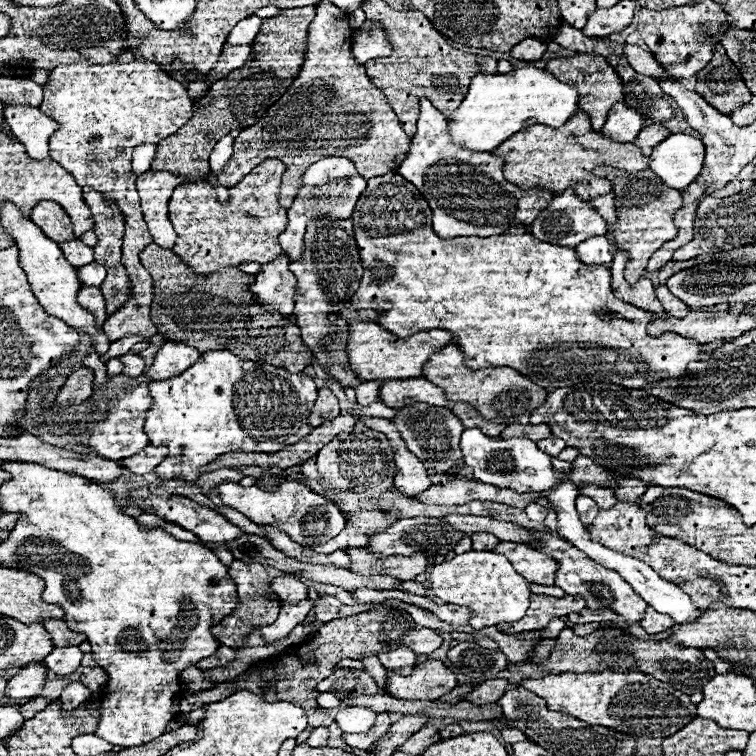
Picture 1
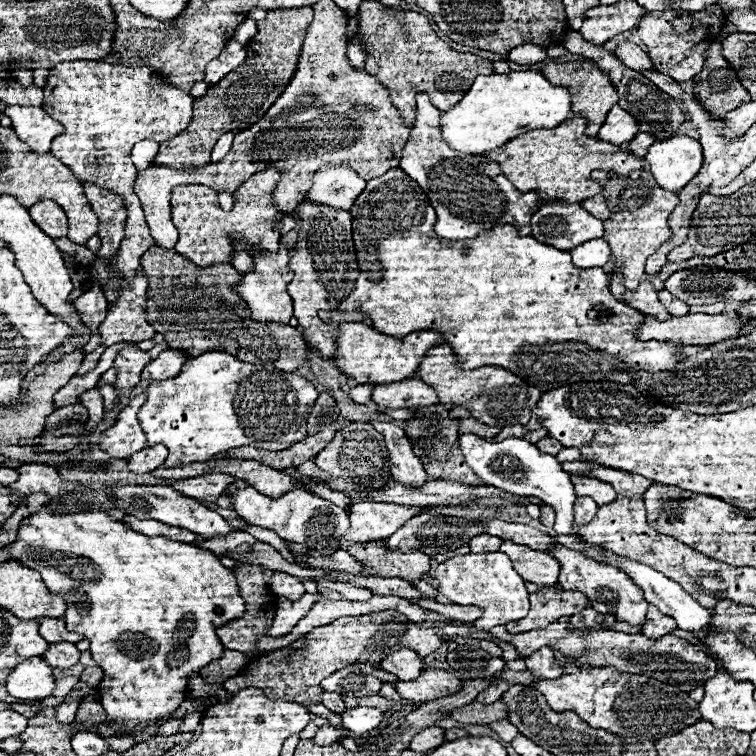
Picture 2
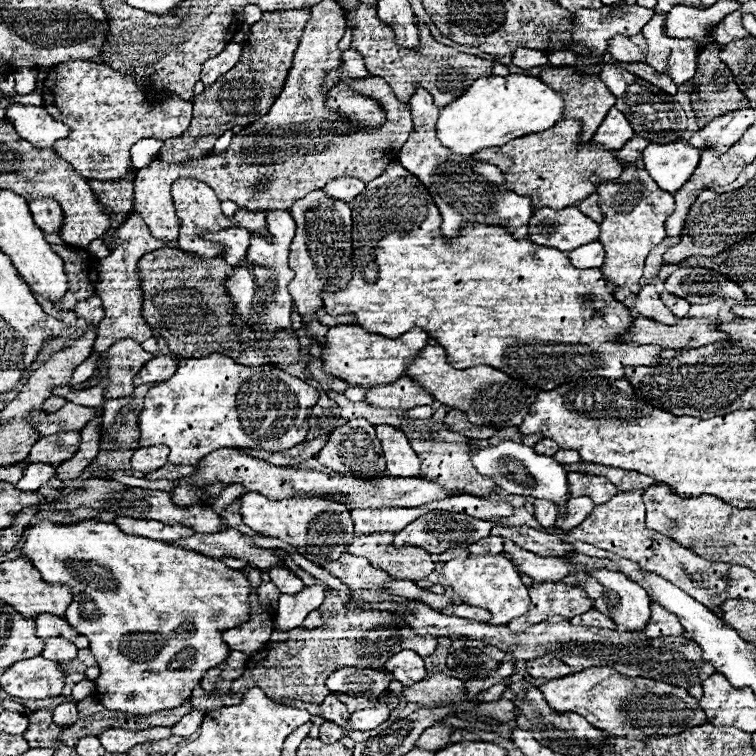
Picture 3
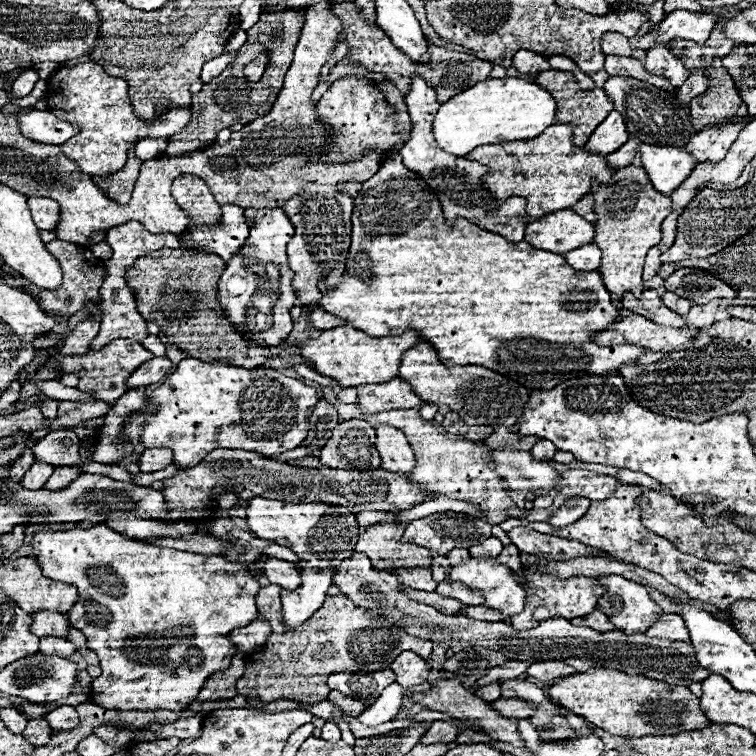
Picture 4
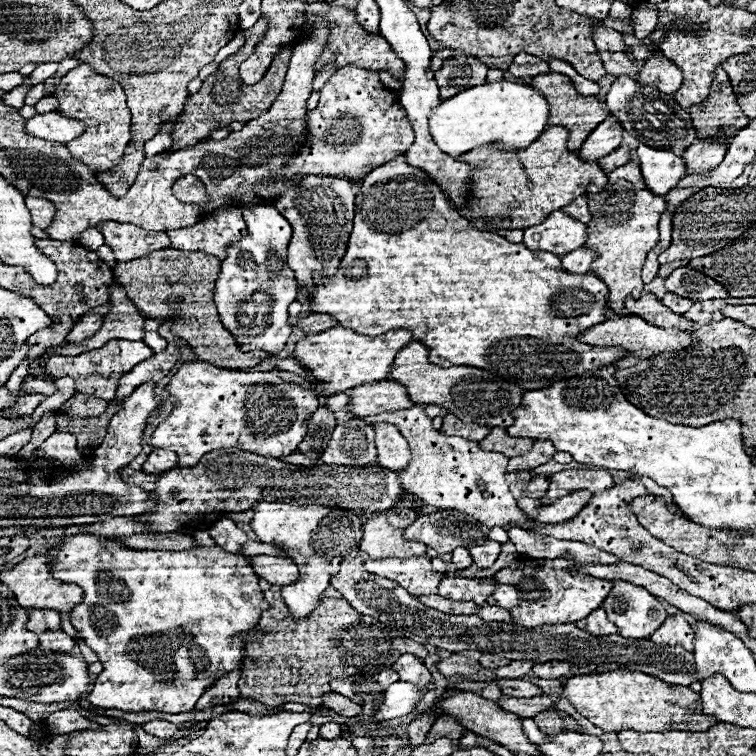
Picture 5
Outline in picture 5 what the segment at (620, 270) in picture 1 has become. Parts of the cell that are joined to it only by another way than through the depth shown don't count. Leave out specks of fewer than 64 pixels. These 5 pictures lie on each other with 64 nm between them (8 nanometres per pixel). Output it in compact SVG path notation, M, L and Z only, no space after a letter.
M644 294L638 300L628 298L626 310L628 310L628 314L638 314L640 318L646 318L646 322L650 322L652 326L674 326L674 328L688 330L688 332L694 330L694 322L690 322L682 314L674 314L672 310L662 306L662 302L654 294Z

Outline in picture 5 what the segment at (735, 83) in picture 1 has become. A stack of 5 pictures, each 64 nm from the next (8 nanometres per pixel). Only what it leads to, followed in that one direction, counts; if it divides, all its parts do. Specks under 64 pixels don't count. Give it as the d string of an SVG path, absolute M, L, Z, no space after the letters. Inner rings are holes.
M722 68L716 70L716 78L712 82L706 102L690 106L688 114L696 128L696 138L700 140L716 140L716 142L722 142L724 138L732 140L732 136L738 130L742 130L742 126L750 124L750 120L742 114L734 98L730 80ZM718 128L730 128L730 130L718 130Z

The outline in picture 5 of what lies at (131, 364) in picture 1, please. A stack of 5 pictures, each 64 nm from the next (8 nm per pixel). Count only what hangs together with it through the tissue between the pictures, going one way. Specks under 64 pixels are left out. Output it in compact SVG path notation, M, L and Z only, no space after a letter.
M110 340L98 350L90 350L86 354L78 356L56 356L52 354L46 360L46 372L52 374L54 378L64 378L70 376L76 382L76 390L82 394L94 394L96 398L104 398L108 402L114 400L118 378L130 370L130 366L136 366L142 362L142 358L150 358L154 354L142 340Z

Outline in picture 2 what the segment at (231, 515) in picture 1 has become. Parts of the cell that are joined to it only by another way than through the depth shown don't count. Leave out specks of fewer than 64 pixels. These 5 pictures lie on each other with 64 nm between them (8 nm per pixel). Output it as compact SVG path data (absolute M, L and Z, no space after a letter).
M244 522L244 527L248 533L252 534L260 542L265 542L273 546L280 554L289 562L294 562L295 559L290 554L284 541L272 530L258 528L257 526L250 526Z

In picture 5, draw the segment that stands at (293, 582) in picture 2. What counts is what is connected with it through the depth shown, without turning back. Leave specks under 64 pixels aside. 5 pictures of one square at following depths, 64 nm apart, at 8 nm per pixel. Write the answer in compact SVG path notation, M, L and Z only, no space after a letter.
M252 556L248 558L248 564L254 568L254 572L264 578L270 584L286 586L296 582L298 578L298 566L290 558L278 558L278 556Z

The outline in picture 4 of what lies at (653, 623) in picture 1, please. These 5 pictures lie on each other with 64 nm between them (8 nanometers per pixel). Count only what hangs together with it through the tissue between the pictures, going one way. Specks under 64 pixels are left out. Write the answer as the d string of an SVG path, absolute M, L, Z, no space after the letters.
M662 614L660 620L646 632L650 638L664 638L664 640L680 640L680 642L690 642L688 628L684 620L678 614Z

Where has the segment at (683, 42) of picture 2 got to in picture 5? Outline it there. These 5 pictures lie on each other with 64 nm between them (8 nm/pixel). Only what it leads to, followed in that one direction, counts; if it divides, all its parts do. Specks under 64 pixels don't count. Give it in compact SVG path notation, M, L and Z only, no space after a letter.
M654 54L644 62L636 82L642 86L656 86L662 94L674 94L682 82L682 74L670 60Z

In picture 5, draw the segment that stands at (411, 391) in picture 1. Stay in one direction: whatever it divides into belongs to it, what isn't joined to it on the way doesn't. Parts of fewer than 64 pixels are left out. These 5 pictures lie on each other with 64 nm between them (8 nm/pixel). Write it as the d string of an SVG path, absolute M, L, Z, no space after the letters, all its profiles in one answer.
M374 382L358 386L350 390L350 402L346 404L348 414L354 418L376 416L382 412L406 410L406 408L410 408L408 392L402 384L396 382Z

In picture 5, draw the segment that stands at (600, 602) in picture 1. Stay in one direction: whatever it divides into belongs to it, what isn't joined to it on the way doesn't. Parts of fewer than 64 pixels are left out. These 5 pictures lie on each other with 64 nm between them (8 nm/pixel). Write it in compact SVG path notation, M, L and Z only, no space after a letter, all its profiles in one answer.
M614 580L614 588L602 606L618 626L618 634L626 638L650 638L666 620L664 606L646 588L630 582Z

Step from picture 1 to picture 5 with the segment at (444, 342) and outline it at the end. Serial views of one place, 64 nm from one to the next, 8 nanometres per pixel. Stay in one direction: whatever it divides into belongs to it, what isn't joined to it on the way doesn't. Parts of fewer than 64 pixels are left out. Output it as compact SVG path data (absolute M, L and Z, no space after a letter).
M330 328L320 334L308 334L296 342L294 360L310 374L302 378L320 386L316 390L318 396L332 396L362 384L386 380L398 350L402 350L408 342L412 342L412 334L408 334L408 330L388 330L380 336L364 336L346 328Z

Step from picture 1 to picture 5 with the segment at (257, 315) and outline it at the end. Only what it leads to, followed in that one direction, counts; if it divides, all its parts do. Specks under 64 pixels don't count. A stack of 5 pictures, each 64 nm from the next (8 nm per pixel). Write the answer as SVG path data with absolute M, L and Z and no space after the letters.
M164 248L164 250L156 250L146 258L126 264L116 264L114 276L118 284L126 288L128 298L136 304L138 310L148 312L150 318L162 318L172 322L172 332L184 338L200 360L230 370L252 368L260 364L264 358L268 358L270 354L262 350L240 352L240 346L234 342L232 334L222 326L212 300L214 282L218 278L220 264L222 262L218 258L208 256L204 252L184 252L184 250Z

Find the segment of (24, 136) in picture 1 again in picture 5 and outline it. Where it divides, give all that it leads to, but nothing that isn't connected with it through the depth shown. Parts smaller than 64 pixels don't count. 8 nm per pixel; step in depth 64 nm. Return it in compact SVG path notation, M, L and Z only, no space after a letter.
M44 112L36 114L26 122L26 130L30 136L42 138L42 140L52 140L60 144L68 144L74 138L82 136L86 132L84 122L76 118L68 118L62 112Z

